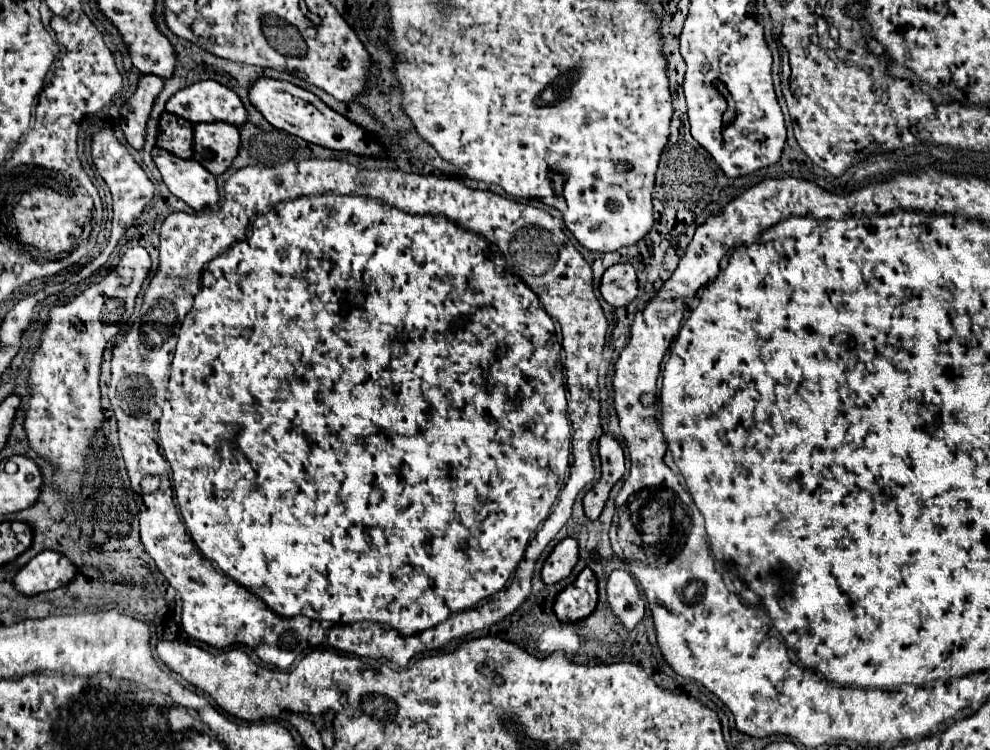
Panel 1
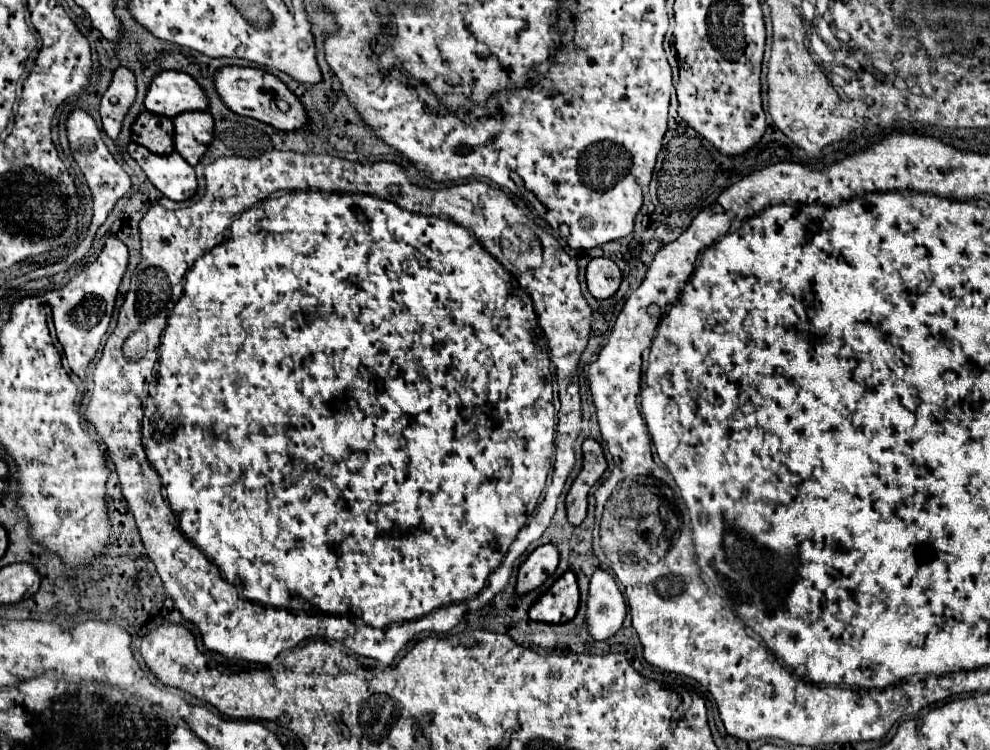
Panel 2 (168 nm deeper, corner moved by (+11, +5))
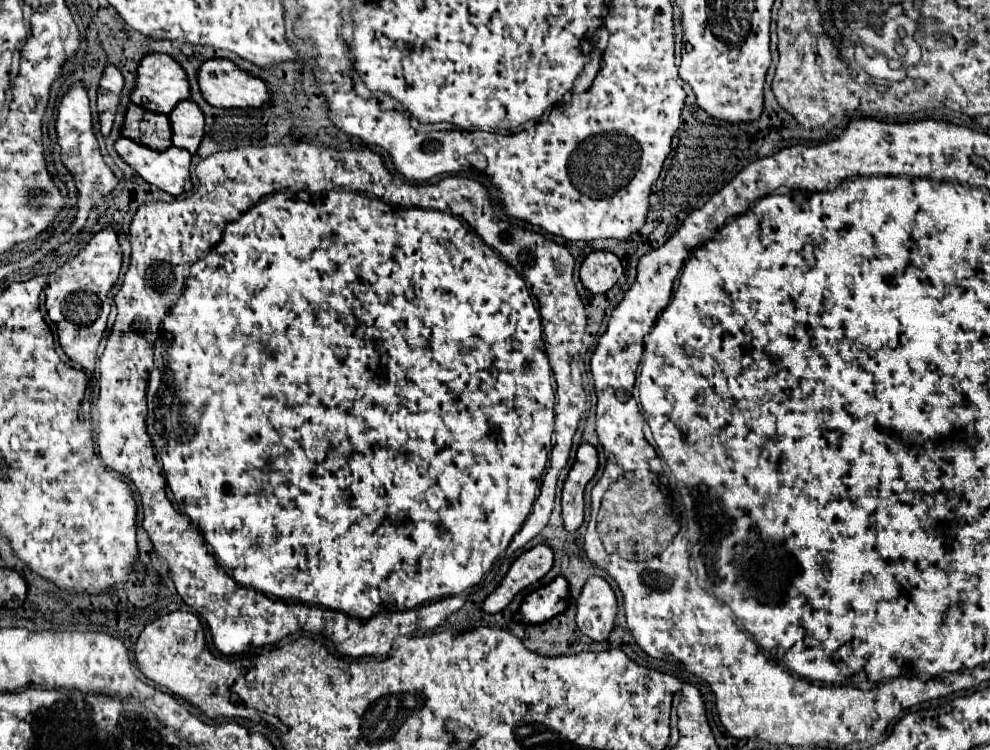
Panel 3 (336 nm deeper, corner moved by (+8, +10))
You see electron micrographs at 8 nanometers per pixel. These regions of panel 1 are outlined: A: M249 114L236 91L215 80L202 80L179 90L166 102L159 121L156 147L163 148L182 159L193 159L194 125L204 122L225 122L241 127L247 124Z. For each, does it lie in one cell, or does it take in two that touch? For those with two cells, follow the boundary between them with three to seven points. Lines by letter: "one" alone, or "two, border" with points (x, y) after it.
A: two, border (165, 111), (180, 115), (193, 125)

